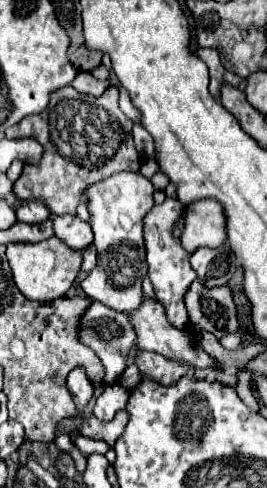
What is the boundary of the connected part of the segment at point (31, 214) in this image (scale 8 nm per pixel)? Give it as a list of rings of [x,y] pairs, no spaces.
[[[27,200],[17,208],[17,220],[25,224],[41,224],[51,216],[47,206],[39,200]]]

